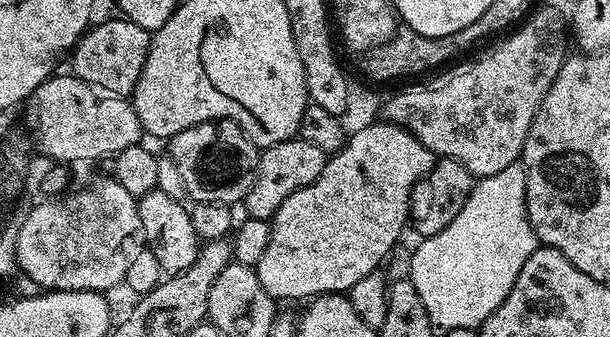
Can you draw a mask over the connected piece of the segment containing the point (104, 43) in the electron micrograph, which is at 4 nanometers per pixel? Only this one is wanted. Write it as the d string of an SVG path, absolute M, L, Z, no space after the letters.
M123 18L104 20L101 24L93 23L70 53L71 75L82 78L94 86L102 86L119 96L131 97L142 74L142 66L146 62L151 41L151 35L145 28Z

